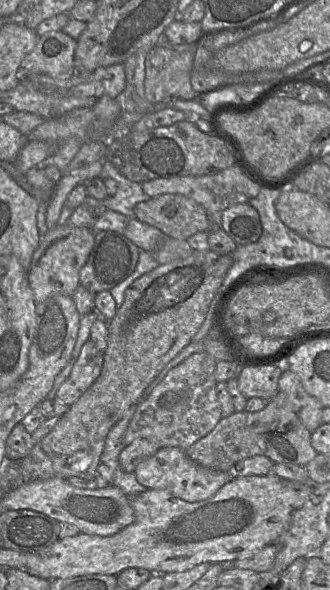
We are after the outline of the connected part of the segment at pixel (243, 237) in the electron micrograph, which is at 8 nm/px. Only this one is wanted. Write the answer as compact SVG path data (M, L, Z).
M248 202L235 204L223 210L222 229L237 245L254 243L262 234L259 213Z

